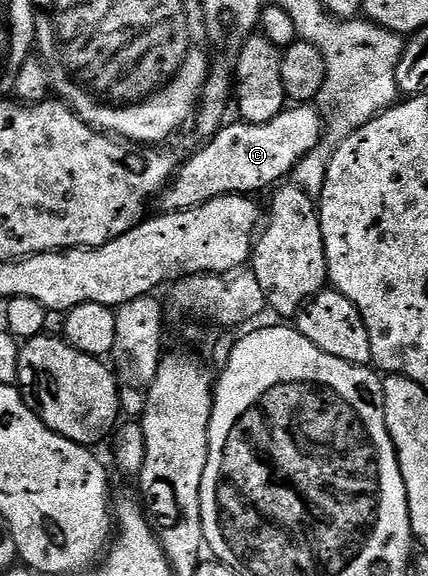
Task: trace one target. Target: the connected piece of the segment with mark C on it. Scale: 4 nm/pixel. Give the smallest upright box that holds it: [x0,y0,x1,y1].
[159,103,327,213]

